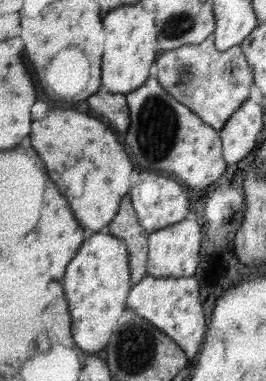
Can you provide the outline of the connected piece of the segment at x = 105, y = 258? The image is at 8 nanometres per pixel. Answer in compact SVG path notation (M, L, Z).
M104 231L83 240L77 254L69 260L63 274L63 292L65 292L69 316L71 316L71 337L77 348L85 354L97 353L106 346L111 333L117 326L117 318L126 311L127 292L132 287L129 280L131 277L129 277L129 259L127 259L125 243Z

